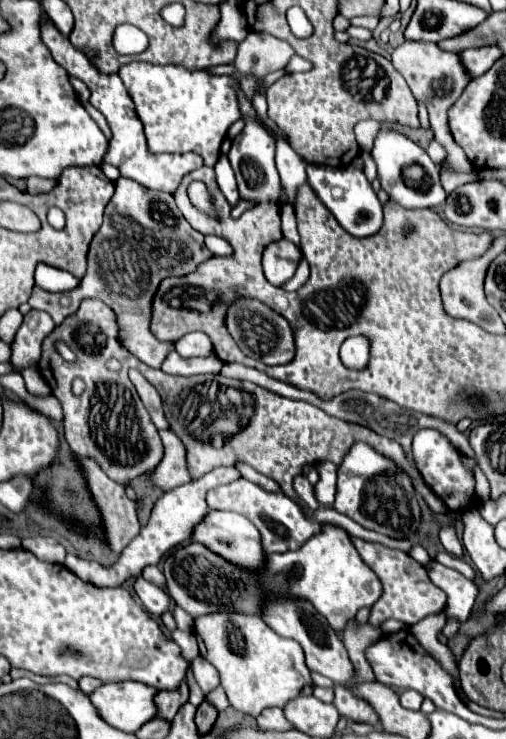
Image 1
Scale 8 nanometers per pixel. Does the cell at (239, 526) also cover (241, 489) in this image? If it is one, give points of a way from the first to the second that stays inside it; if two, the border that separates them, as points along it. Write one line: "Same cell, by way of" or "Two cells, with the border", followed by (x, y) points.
Two cells, with the border (210, 510), (232, 511), (235, 513), (239, 513), (239, 515), (243, 515), (243, 517), (247, 517), (247, 519), (259, 530), (260, 542), (265, 553)

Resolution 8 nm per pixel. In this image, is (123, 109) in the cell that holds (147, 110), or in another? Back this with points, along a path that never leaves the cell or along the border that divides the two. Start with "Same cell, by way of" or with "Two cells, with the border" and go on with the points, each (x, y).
Two cells, with the border (117, 73), (123, 80), (135, 104), (137, 115), (141, 123), (143, 123), (149, 153), (183, 154), (195, 152), (204, 159), (204, 164)

